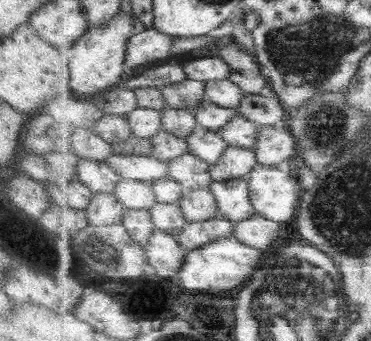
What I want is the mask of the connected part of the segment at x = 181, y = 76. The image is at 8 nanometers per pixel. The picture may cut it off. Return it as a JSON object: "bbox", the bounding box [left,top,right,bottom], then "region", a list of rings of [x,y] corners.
{"bbox":[122,62,188,90],"region":[[[170,62],[169,64],[150,69],[139,76],[130,78],[122,86],[130,90],[139,88],[156,87],[163,90],[165,87],[184,82],[188,79],[188,73],[184,66]]]}

